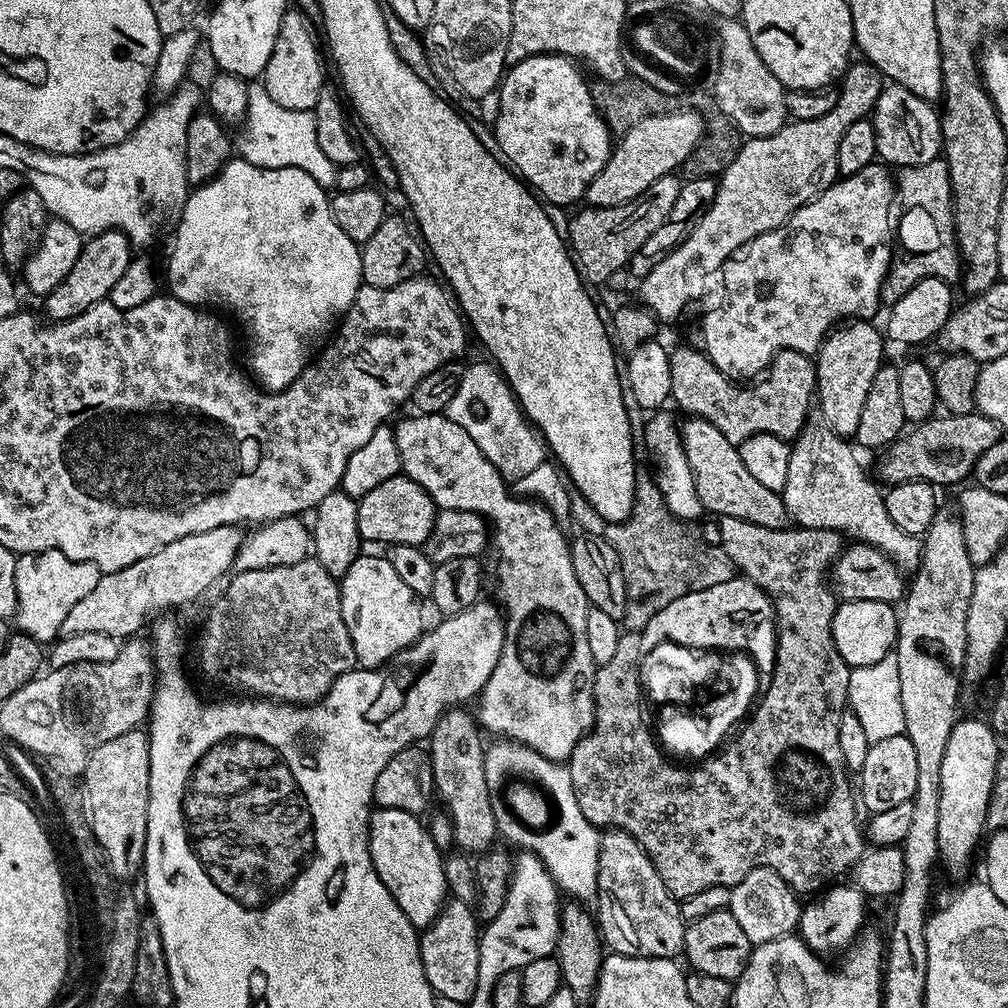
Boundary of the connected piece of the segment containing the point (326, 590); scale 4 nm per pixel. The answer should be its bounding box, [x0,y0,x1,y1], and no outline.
[196,558,357,704]

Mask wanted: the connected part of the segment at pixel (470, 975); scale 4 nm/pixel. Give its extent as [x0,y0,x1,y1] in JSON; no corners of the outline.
[419,899,481,1006]

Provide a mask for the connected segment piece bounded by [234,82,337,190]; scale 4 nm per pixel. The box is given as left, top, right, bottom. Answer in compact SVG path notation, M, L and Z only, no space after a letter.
M249 83L249 105L246 106L246 114L239 129L240 137L234 140L234 148L239 159L245 164L262 166L263 168L297 168L306 170L318 186L328 190L335 185L337 165L322 154L318 146L318 134L314 134L314 118L311 112L302 110L286 110L286 106L278 106L266 94L263 83Z

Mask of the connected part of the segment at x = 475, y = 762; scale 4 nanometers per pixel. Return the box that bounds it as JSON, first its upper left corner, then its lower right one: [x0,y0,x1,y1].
[426,706,498,854]

